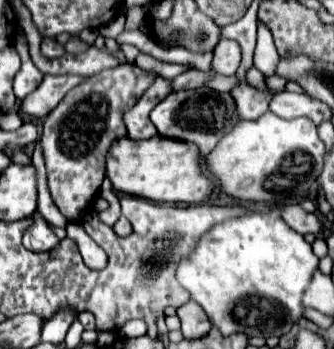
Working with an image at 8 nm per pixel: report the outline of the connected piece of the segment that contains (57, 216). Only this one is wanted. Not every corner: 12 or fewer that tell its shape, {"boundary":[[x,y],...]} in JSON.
{"boundary":[[36,143],[32,165],[36,169],[38,211],[56,227],[66,227],[68,219],[54,205],[42,159]]}

